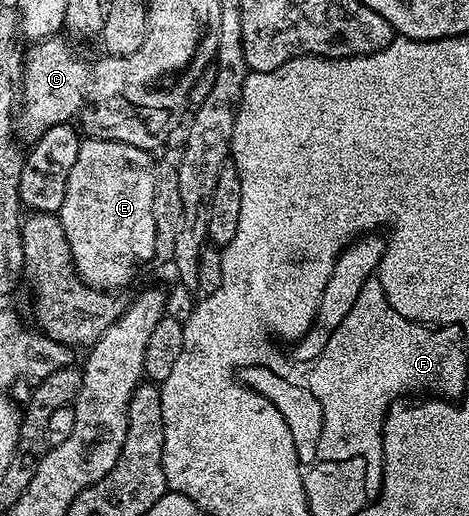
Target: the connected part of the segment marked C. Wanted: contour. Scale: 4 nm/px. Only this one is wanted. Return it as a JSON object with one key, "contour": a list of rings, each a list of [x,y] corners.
{"contour":[[[56,35],[36,41],[26,50],[21,90],[21,137],[24,142],[39,141],[49,127],[66,125],[78,118],[87,92],[89,65],[71,50],[70,43],[66,36]]]}

